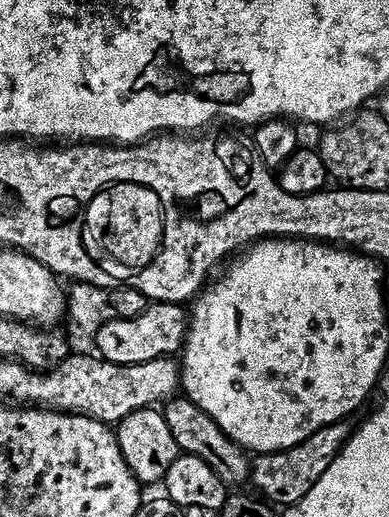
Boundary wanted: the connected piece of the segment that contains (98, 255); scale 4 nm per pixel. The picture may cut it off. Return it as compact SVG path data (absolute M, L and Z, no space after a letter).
M121 182L110 184L98 192L94 205L84 210L83 249L88 260L107 277L123 283L132 280L134 275L152 260L163 241L163 206L157 193L140 183Z

